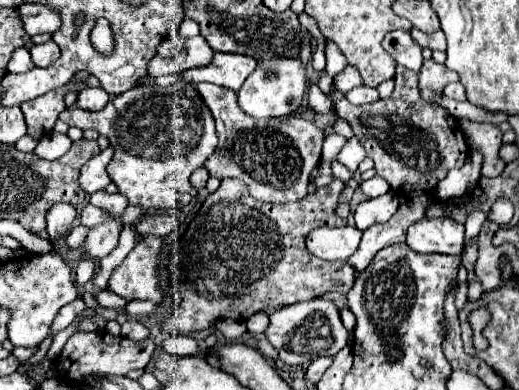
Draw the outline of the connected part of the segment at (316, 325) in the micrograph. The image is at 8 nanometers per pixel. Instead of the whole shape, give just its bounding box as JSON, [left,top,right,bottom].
[265,298,349,366]

